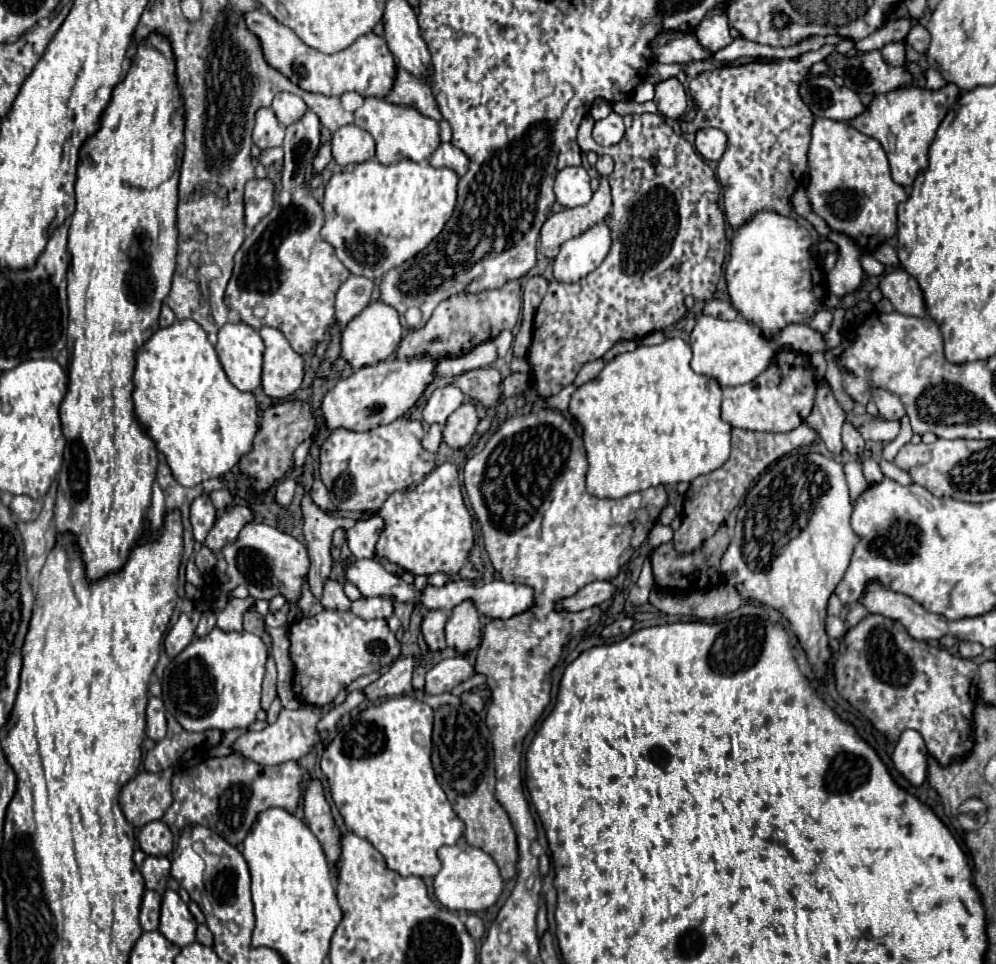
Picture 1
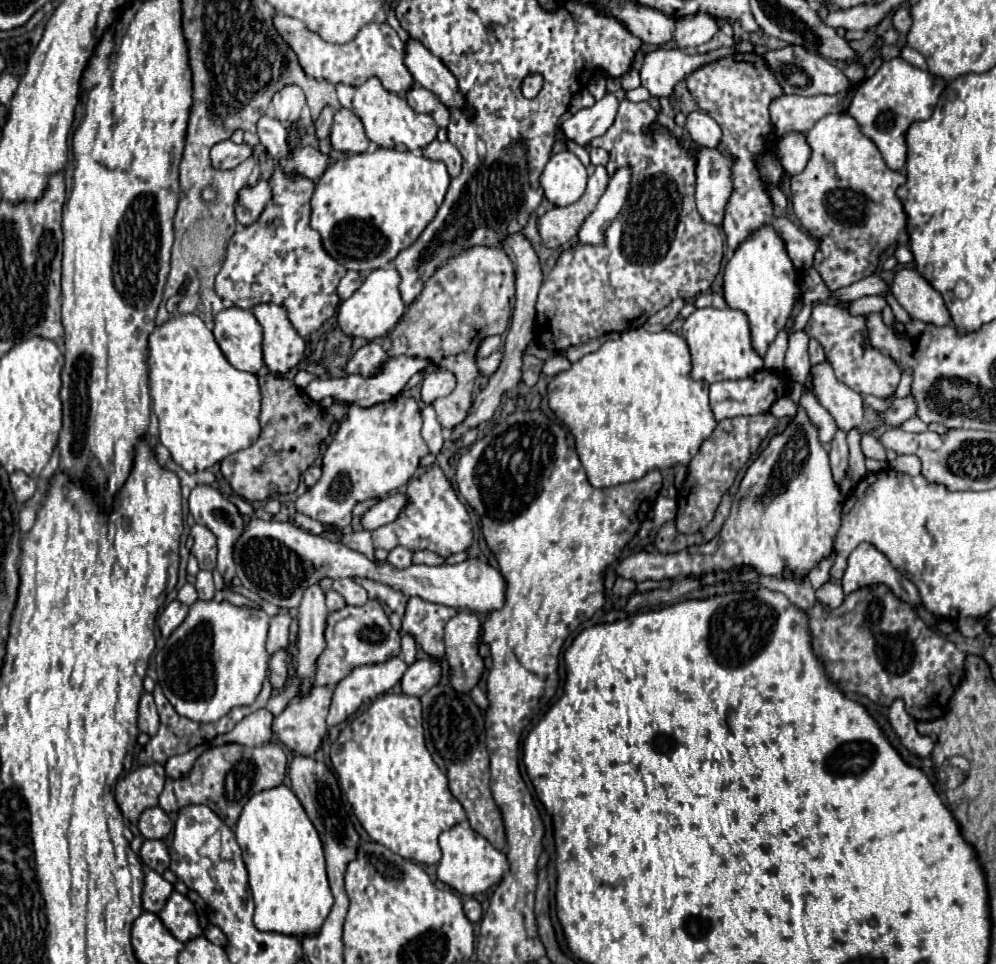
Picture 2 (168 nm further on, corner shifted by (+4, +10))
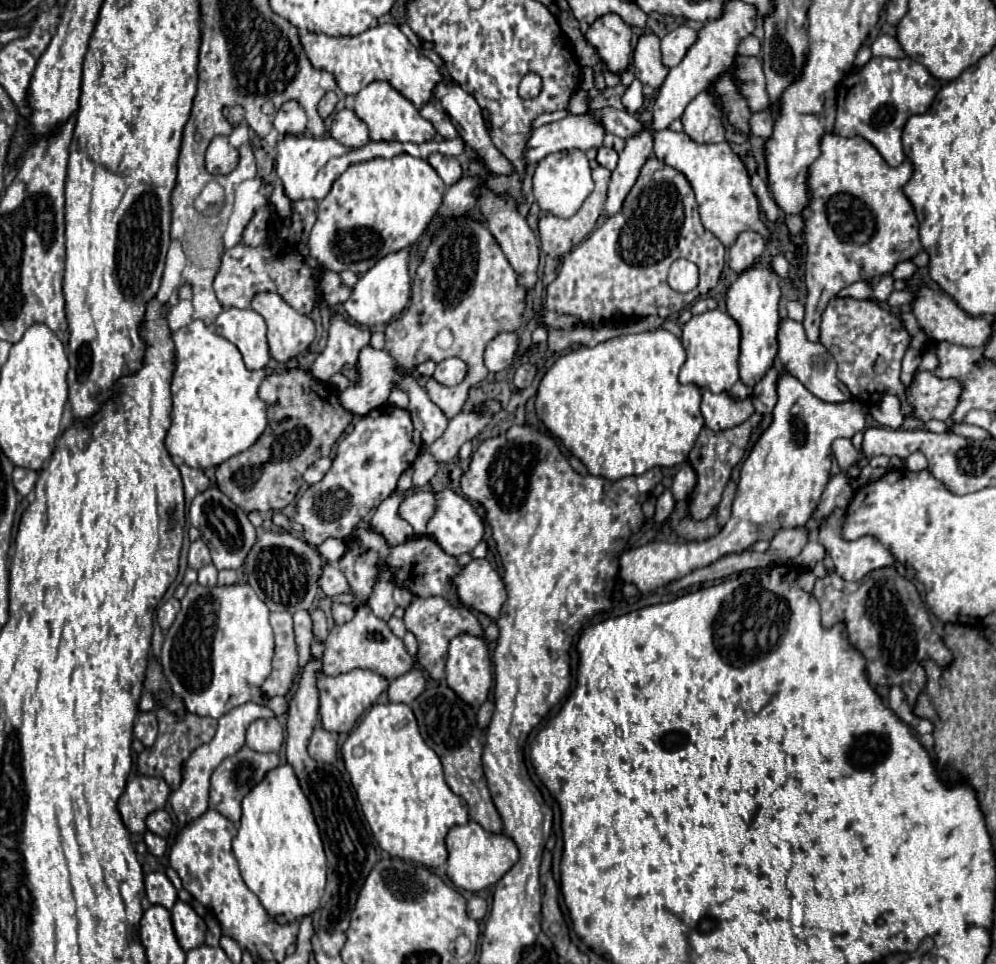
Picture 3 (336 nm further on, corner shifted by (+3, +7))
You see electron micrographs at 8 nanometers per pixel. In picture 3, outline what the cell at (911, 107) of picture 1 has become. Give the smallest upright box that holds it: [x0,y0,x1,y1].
[833,56,941,166]

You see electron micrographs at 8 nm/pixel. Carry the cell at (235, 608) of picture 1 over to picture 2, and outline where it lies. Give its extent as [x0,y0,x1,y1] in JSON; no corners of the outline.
[190,485,244,583]

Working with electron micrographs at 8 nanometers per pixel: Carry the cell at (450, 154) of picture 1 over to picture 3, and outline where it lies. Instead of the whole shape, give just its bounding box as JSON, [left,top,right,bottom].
[429,154,461,186]

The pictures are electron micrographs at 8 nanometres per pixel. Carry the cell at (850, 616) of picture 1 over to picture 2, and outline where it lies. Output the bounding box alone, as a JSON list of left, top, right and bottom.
[816,581,844,607]

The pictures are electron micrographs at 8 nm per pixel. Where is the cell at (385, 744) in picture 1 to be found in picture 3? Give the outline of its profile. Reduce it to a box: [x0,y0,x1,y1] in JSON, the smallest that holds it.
[341,704,467,868]

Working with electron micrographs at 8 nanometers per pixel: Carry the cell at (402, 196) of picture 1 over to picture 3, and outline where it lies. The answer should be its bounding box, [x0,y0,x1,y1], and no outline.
[309,154,445,274]

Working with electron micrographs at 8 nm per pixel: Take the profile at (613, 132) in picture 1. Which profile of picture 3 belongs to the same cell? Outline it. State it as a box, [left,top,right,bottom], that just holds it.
[525,114,605,164]

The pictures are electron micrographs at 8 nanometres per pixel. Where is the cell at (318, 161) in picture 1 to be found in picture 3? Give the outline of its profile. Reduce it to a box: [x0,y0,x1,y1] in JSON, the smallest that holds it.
[319,90,339,118]

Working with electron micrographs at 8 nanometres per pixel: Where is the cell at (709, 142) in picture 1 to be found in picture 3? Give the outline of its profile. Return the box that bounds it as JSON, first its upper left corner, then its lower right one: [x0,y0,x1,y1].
[681,86,725,144]

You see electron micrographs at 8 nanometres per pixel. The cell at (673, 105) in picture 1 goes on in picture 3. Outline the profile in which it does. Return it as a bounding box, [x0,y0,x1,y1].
[633,32,669,88]

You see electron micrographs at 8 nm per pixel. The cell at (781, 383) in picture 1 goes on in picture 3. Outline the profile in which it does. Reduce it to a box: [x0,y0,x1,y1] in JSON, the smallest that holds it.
[701,390,753,430]

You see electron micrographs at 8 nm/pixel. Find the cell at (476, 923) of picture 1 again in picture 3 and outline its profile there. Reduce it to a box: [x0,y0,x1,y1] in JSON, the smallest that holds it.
[467,896,487,920]

